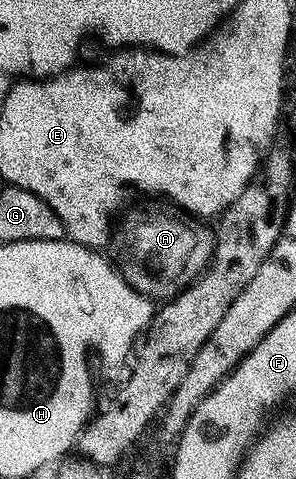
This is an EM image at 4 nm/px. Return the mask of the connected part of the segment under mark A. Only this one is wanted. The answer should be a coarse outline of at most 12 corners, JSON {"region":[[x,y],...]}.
{"region":[[138,208],[112,236],[118,271],[165,302],[202,275],[214,232]]}

